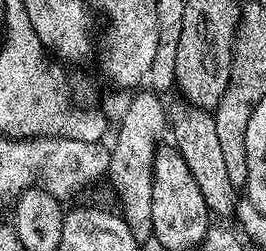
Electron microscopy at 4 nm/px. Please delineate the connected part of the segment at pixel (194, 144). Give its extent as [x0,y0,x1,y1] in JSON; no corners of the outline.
[168,98,239,218]

